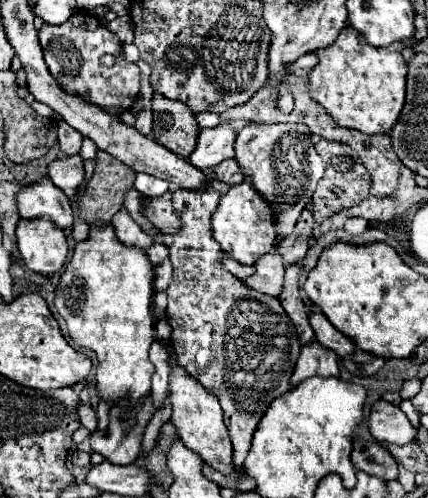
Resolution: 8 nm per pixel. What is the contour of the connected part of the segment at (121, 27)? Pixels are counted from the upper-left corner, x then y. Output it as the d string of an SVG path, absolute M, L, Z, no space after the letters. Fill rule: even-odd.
M116 17L114 21L110 21L110 23L108 23L108 27L110 27L110 31L114 31L116 35L120 35L124 43L130 43L130 41L134 39L130 17Z

